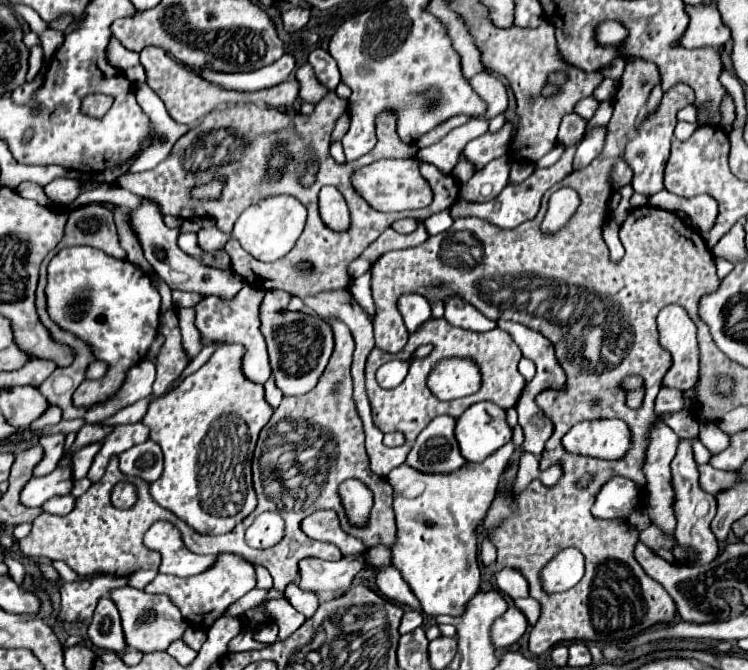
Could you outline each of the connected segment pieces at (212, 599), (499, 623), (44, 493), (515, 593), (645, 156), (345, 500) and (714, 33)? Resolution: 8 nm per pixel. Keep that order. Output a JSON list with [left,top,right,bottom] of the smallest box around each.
[[144,553,256,631],[492,607,528,649],[20,457,74,507],[496,569,528,599],[622,83,694,195],[340,479,373,527],[676,5,730,49]]

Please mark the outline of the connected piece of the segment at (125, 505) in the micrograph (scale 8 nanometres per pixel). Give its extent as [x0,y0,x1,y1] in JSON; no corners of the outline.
[112,483,138,509]

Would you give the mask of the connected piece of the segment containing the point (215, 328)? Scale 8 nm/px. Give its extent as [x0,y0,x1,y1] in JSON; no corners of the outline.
[196,284,270,383]

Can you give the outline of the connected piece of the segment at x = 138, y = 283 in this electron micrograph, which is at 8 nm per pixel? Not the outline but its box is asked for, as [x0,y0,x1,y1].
[46,247,160,409]

